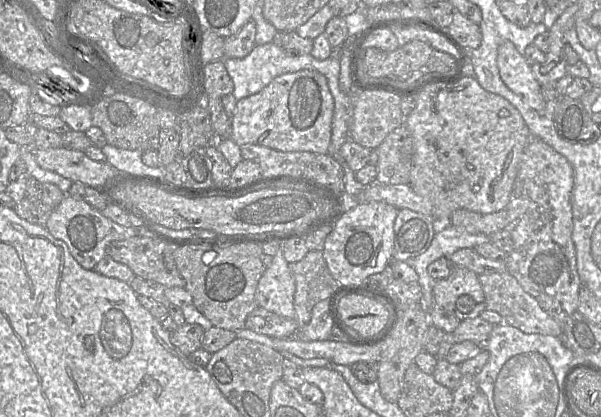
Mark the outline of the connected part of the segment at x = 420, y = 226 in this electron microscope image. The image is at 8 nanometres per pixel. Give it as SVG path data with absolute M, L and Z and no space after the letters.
M399 209L394 222L393 260L407 261L422 254L437 231L438 222L432 216Z

